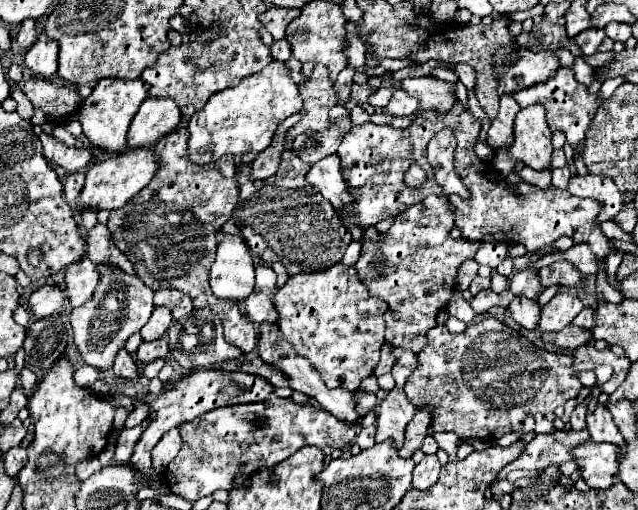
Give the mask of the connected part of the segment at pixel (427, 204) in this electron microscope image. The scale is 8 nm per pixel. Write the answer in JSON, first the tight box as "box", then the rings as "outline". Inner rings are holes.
{"box":[355,196,479,352],"outline":[[[427,196],[423,202],[409,206],[395,216],[391,228],[381,234],[381,240],[365,240],[355,270],[369,286],[369,294],[387,302],[385,312],[385,340],[393,346],[421,352],[425,348],[425,334],[437,324],[437,312],[449,302],[455,290],[457,268],[463,260],[473,258],[479,242],[455,240],[449,236],[453,228],[453,212],[449,198]]]}

